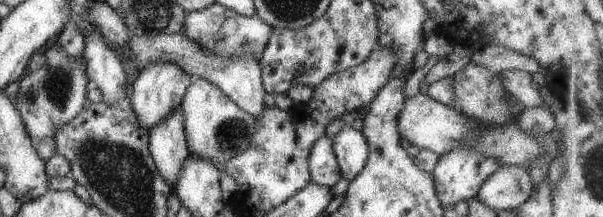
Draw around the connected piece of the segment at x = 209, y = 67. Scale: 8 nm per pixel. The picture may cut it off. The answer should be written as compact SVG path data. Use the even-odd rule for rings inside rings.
M176 32L172 34L160 34L156 36L156 38L146 38L146 36L132 36L130 35L130 40L128 40L128 48L126 48L126 52L124 52L128 58L132 58L134 62L134 66L136 66L136 70L140 71L146 64L150 64L150 62L164 62L164 60L168 60L168 62L174 62L178 68L182 68L186 74L190 74L191 78L199 77L208 80L208 82L212 82L219 90L222 90L226 96L230 98L231 102L234 102L241 110L244 112L248 112L250 116L254 118L258 118L260 114L262 114L262 110L264 110L264 102L262 98L264 98L265 91L262 88L261 84L261 69L259 66L259 56L254 54L252 50L248 50L247 47L242 47L236 54L234 53L218 53L214 50L210 50L209 47L202 46L202 44L198 44L198 42L194 42L194 40L190 40L188 36L185 36L182 32Z

